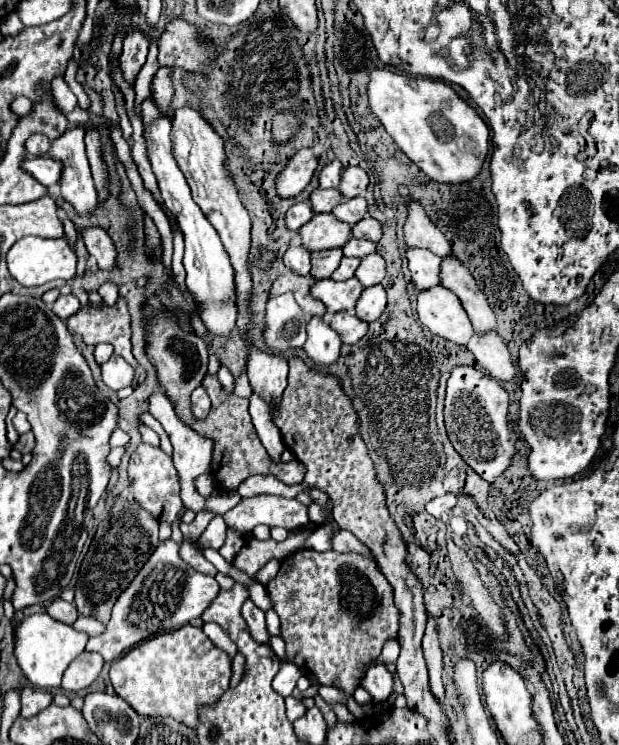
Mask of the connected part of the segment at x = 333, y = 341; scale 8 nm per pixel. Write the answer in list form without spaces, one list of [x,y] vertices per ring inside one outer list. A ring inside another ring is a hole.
[[[311,317],[307,325],[307,341],[303,345],[307,357],[315,365],[331,365],[339,357],[341,339],[333,333],[331,325],[323,317]]]

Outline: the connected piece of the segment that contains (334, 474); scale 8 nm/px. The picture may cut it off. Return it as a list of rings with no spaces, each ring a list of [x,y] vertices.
[[[291,357],[289,383],[285,387],[281,401],[273,401],[273,409],[275,409],[275,425],[283,433],[283,443],[289,445],[289,451],[307,467],[305,479],[300,484],[290,486],[273,475],[253,475],[239,485],[239,495],[253,497],[272,494],[292,499],[309,487],[329,495],[329,499],[335,503],[333,513],[339,527],[351,531],[363,545],[369,547],[383,575],[395,589],[395,603],[401,609],[401,629],[399,629],[401,655],[397,659],[397,677],[405,687],[407,707],[425,715],[441,729],[447,729],[449,719],[443,707],[435,701],[435,697],[429,691],[425,691],[429,675],[421,651],[421,639],[425,631],[423,585],[407,565],[407,543],[403,541],[399,527],[389,515],[383,485],[377,481],[375,465],[359,433],[359,417],[351,405],[351,399],[343,391],[337,377],[309,369],[303,363],[303,359]]]

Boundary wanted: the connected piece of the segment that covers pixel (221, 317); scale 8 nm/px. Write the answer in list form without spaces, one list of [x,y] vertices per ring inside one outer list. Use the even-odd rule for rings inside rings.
[[[161,117],[153,125],[145,127],[145,139],[147,139],[147,151],[149,151],[149,161],[153,165],[153,173],[157,175],[159,189],[163,195],[163,201],[167,209],[177,215],[179,227],[185,235],[185,257],[183,265],[187,269],[187,289],[193,295],[201,319],[207,327],[207,331],[215,337],[225,337],[229,339],[233,335],[235,327],[235,317],[237,317],[237,307],[235,307],[235,283],[233,283],[233,267],[229,263],[229,257],[217,237],[217,231],[213,225],[207,221],[207,217],[201,213],[199,205],[191,197],[191,189],[185,181],[185,175],[177,167],[177,161],[171,153],[171,123],[167,117]]]

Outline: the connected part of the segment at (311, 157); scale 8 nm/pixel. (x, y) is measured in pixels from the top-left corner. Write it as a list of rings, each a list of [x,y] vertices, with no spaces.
[[[299,149],[277,177],[277,193],[281,197],[299,195],[309,183],[319,165],[319,157],[313,149]]]

